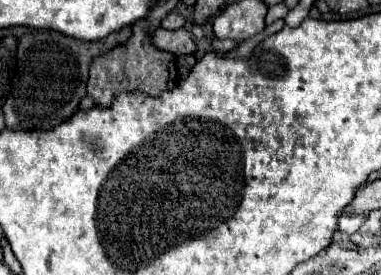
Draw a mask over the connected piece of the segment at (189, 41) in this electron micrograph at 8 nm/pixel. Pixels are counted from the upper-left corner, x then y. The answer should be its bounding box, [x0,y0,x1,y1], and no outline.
[153,29,197,55]

